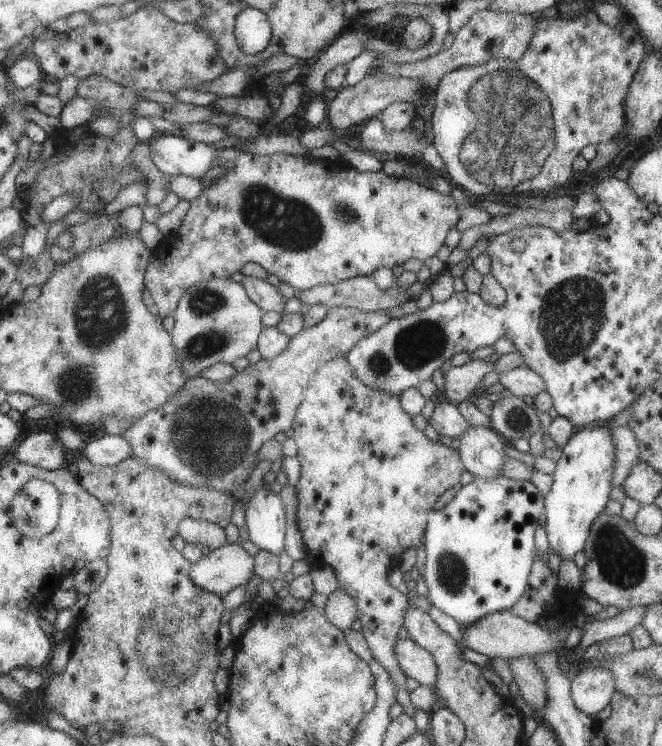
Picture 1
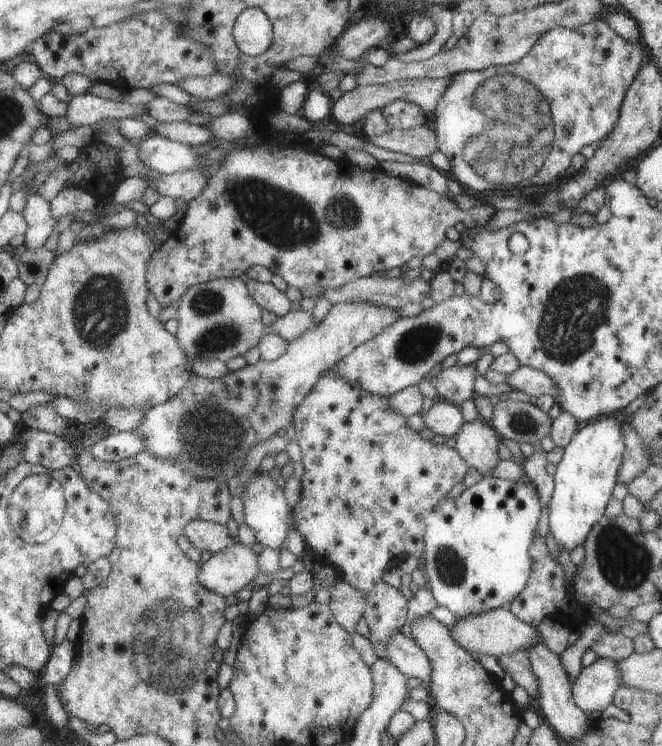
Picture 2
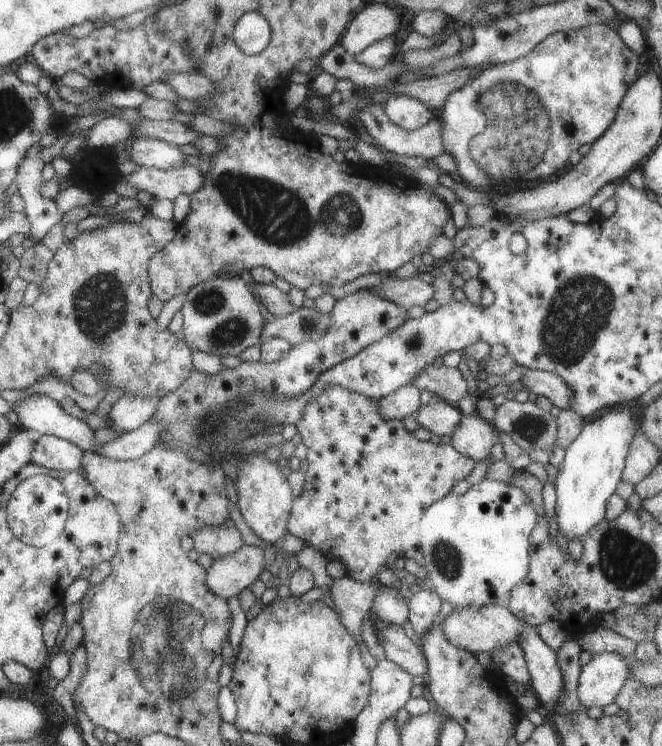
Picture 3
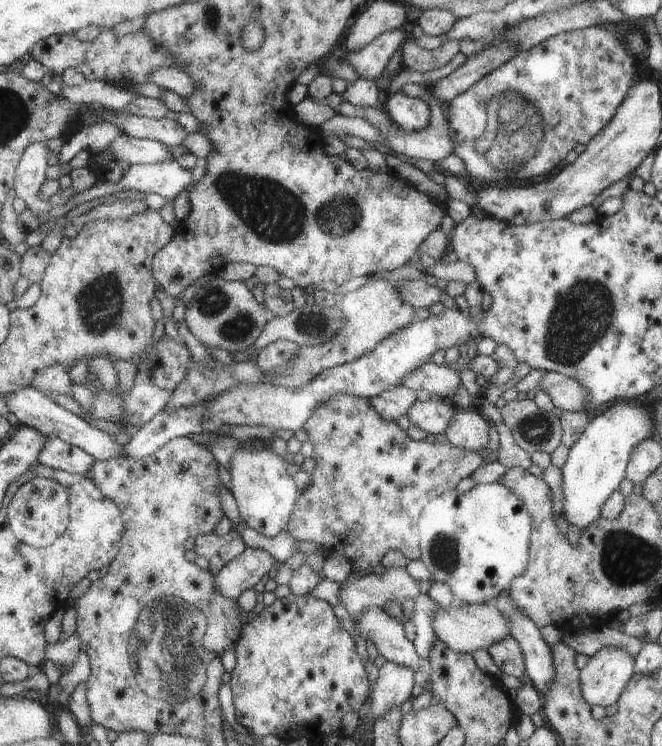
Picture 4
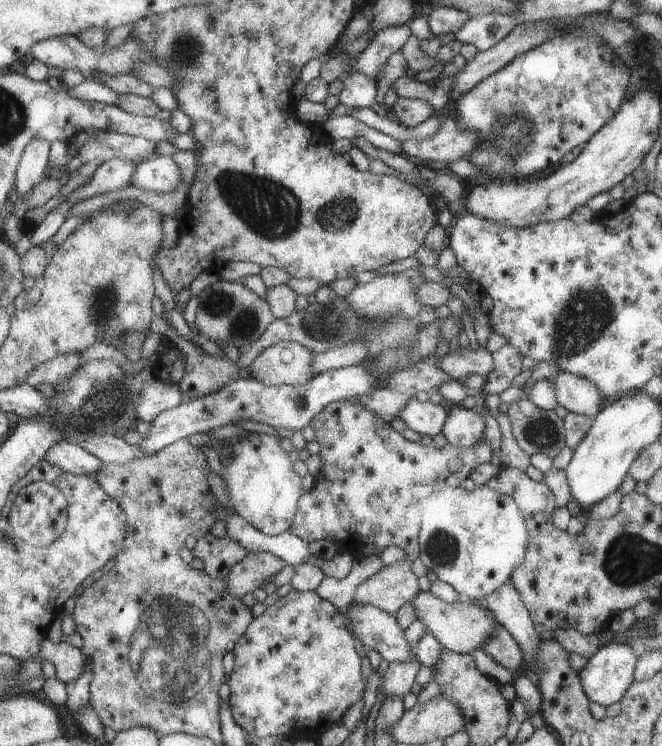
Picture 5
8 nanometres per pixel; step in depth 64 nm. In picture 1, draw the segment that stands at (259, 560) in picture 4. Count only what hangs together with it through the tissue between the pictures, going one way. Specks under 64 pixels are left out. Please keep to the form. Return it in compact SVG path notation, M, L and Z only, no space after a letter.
M239 541L227 543L210 550L205 557L201 557L197 563L193 563L192 568L189 569L189 578L203 590L223 597L229 590L247 583L253 574L253 565L253 557L243 549Z

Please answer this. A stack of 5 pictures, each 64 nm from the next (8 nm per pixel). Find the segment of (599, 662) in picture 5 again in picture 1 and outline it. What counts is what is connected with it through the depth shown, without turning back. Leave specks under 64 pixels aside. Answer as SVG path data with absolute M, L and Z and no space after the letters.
M583 667L571 678L572 702L586 715L596 715L610 704L615 684L614 676L607 667Z

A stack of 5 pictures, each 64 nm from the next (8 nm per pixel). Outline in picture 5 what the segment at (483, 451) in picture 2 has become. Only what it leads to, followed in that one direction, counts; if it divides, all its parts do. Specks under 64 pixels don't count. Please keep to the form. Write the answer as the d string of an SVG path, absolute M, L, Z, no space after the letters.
M454 405L440 432L450 445L467 448L483 441L483 420L471 409Z

